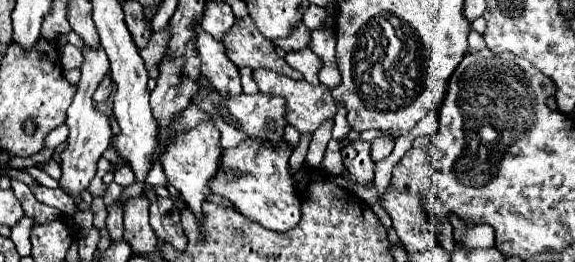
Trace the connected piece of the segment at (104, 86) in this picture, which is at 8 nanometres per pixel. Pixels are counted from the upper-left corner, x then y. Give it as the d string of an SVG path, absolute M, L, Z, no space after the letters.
M105 76L105 78L99 82L99 88L95 90L93 100L95 100L97 104L103 104L103 102L107 102L107 98L111 96L111 92L113 92L113 82L111 82L109 76Z

